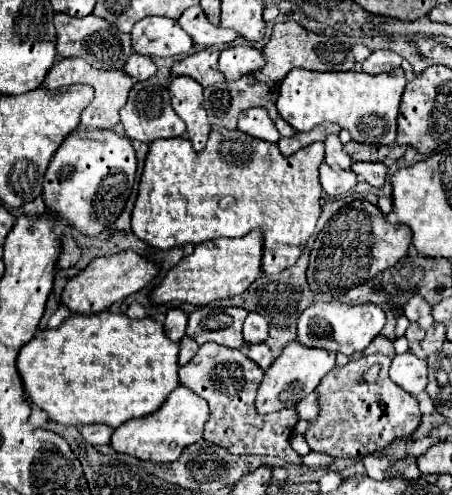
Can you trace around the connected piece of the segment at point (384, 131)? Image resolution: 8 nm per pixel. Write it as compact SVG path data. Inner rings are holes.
M402 67L378 75L368 75L364 71L318 73L292 69L280 85L278 113L296 131L310 131L318 123L332 121L350 131L350 135L360 143L390 145L396 141L396 119L404 87L406 75Z

